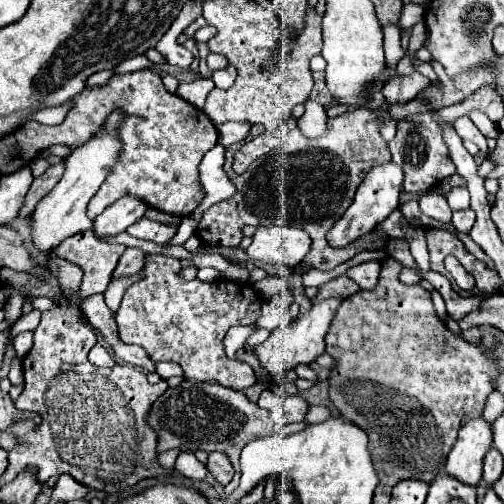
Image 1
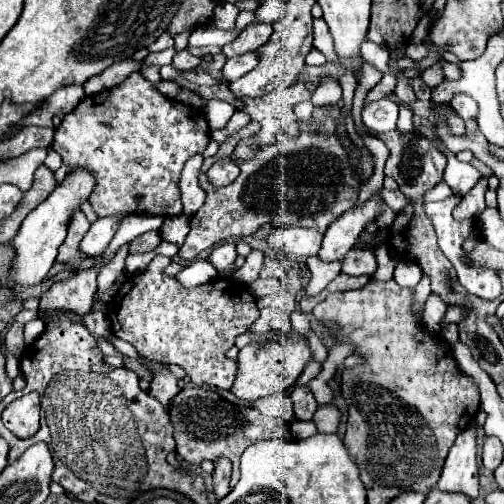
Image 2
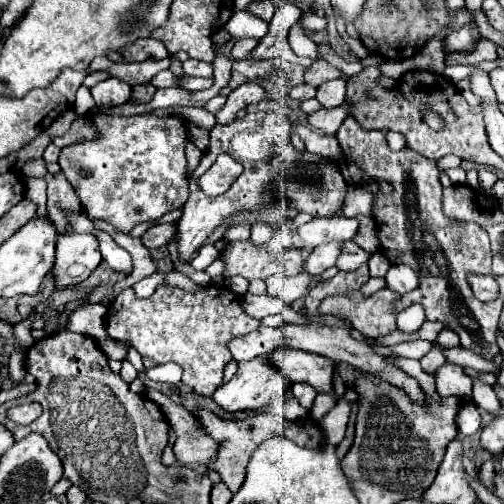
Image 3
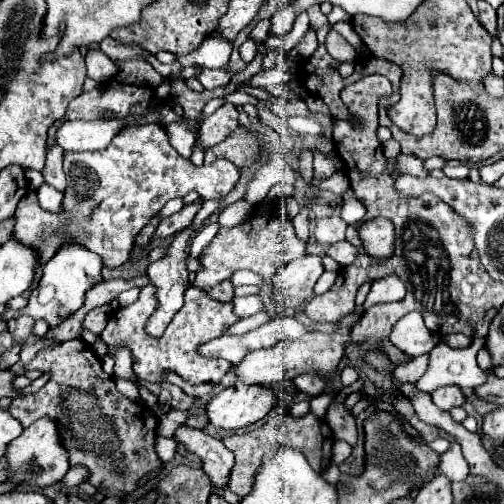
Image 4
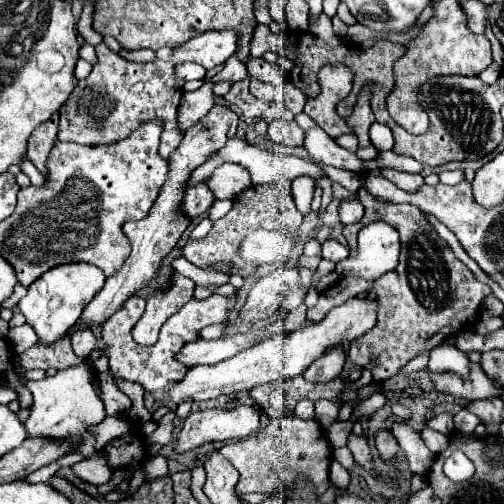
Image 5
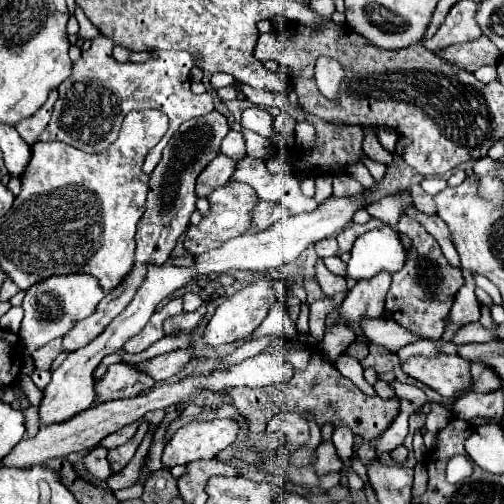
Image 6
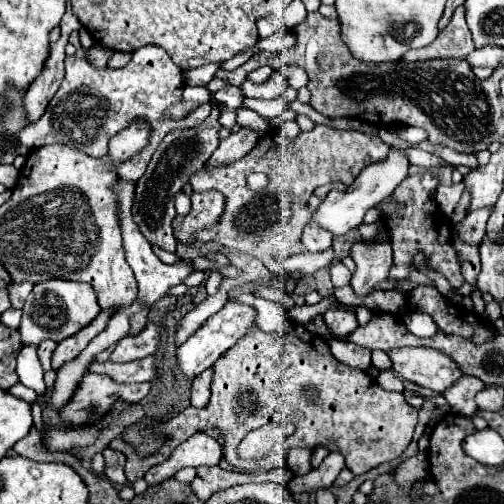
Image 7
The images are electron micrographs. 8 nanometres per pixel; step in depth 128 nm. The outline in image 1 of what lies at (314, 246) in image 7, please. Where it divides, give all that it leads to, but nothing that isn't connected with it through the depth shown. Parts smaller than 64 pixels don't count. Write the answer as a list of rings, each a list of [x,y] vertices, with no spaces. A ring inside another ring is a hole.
[[[376,260],[362,262],[362,264],[350,266],[346,270],[346,276],[352,278],[362,290],[372,290],[378,282],[378,274],[380,274],[380,262],[376,262]]]

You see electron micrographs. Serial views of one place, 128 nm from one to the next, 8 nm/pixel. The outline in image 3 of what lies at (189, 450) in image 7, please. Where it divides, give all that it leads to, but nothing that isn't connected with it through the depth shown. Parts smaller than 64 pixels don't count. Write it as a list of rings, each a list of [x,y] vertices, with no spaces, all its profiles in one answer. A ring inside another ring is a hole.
[[[260,356],[256,360],[238,364],[234,378],[216,390],[212,400],[226,412],[260,410],[274,398],[280,398],[288,384],[290,380],[284,380],[276,368],[266,366],[264,358]]]

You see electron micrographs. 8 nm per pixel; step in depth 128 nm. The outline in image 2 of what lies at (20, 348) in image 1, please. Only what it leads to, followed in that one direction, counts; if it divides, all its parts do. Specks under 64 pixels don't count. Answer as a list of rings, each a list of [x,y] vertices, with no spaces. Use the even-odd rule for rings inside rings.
[[[39,318],[28,322],[24,326],[24,332],[23,332],[25,343],[27,345],[32,344],[32,342],[34,342],[34,340],[36,340],[36,338],[38,338],[38,336],[42,334],[44,329],[45,325]]]

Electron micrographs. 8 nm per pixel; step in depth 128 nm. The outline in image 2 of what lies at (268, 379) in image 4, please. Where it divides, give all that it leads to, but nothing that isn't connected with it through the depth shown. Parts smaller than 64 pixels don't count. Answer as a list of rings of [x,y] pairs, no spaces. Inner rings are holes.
[[[316,360],[308,362],[308,364],[304,366],[304,370],[302,370],[302,374],[298,376],[296,384],[308,384],[312,378],[316,378],[316,376],[320,374],[320,370],[322,370],[322,364],[320,364],[320,362],[316,362]]]

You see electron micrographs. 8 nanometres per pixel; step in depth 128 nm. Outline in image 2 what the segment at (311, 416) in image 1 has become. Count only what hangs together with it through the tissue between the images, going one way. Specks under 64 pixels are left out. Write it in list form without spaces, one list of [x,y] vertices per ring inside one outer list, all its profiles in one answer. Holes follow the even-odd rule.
[[[328,404],[328,406],[320,406],[316,410],[316,414],[314,414],[312,420],[316,422],[318,432],[322,432],[322,434],[336,434],[338,424],[340,424],[340,418],[342,418],[340,410],[336,406]]]

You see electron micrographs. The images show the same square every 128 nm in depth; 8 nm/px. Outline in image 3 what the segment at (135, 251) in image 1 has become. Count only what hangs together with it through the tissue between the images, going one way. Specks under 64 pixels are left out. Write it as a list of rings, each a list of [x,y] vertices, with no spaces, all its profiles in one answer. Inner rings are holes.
[[[168,222],[168,224],[156,224],[154,228],[150,228],[144,236],[142,236],[142,244],[146,248],[160,248],[164,244],[168,244],[176,234],[176,222]]]

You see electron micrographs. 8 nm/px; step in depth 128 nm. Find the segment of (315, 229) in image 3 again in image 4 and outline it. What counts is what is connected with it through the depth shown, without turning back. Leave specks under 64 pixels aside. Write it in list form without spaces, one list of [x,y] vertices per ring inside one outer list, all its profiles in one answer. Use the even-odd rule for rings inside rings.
[[[332,216],[332,218],[322,218],[316,222],[316,230],[314,236],[318,242],[322,244],[336,244],[344,240],[344,232],[346,232],[346,222],[340,216]]]

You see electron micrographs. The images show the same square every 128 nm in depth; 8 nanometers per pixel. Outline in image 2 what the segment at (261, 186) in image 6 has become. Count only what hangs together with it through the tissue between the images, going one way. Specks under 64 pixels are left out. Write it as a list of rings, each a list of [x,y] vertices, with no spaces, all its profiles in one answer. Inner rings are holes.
[[[130,74],[122,84],[110,88],[110,92],[100,92],[100,94],[94,94],[94,96],[86,96],[70,114],[66,114],[66,118],[62,120],[62,124],[58,126],[56,130],[56,142],[52,142],[52,148],[62,156],[62,162],[66,168],[74,170],[74,168],[84,168],[84,170],[90,170],[94,176],[96,176],[96,186],[94,190],[90,192],[90,202],[94,206],[94,210],[98,212],[98,216],[130,216],[130,214],[162,214],[162,216],[176,216],[180,214],[182,210],[182,204],[180,204],[180,188],[178,188],[178,180],[180,180],[180,170],[184,166],[184,162],[194,156],[194,154],[202,154],[206,144],[208,144],[208,124],[206,124],[206,118],[202,114],[202,110],[194,110],[192,106],[186,106],[186,104],[180,104],[180,102],[174,102],[162,94],[156,92],[154,84],[144,80],[140,74]],[[220,158],[210,170],[208,170],[208,182],[216,188],[220,186],[228,186],[232,180],[236,180],[236,176],[240,174],[240,168],[236,166],[236,162],[232,158]]]

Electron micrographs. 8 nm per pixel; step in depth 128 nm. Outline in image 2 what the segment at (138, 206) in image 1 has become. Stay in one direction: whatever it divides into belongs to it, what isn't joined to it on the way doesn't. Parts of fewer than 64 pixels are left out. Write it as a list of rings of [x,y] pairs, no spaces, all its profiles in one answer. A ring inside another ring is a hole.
[[[116,216],[100,218],[98,222],[94,222],[78,246],[80,254],[82,256],[102,254],[106,250],[106,246],[110,244],[110,240],[118,228],[118,222],[120,222],[120,218],[116,218]]]

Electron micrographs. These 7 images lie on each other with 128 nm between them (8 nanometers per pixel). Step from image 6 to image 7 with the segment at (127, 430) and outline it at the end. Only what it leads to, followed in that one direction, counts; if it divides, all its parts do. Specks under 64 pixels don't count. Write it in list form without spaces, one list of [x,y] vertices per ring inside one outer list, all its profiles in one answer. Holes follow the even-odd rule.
[[[284,310],[284,324],[278,332],[272,332],[272,334],[262,332],[256,324],[252,324],[252,328],[212,364],[212,370],[214,370],[214,374],[212,374],[212,384],[210,384],[212,386],[210,404],[204,410],[188,408],[188,410],[182,410],[178,416],[174,416],[168,422],[168,428],[172,428],[172,440],[168,440],[168,444],[164,444],[164,448],[156,456],[148,456],[148,460],[136,460],[134,450],[126,442],[122,442],[122,438],[116,438],[110,444],[112,448],[126,454],[126,478],[130,484],[140,480],[152,466],[162,464],[178,444],[188,440],[192,434],[208,430],[208,428],[216,428],[224,436],[224,446],[222,446],[224,458],[228,464],[234,466],[236,472],[258,472],[258,470],[274,468],[272,460],[238,460],[236,458],[236,448],[242,442],[242,438],[248,432],[252,432],[264,424],[270,424],[270,422],[274,422],[274,424],[290,422],[296,427],[294,434],[283,442],[286,444],[286,449],[283,443],[281,450],[275,450],[275,446],[272,448],[270,454],[274,454],[278,460],[281,460],[283,456],[286,457],[288,450],[293,447],[326,446],[330,452],[340,452],[346,460],[346,468],[356,476],[376,468],[382,462],[396,460],[412,440],[418,412],[404,402],[404,396],[400,392],[382,390],[378,386],[376,378],[372,378],[368,372],[350,368],[350,366],[338,362],[330,352],[328,340],[324,340],[316,332],[310,332],[302,324],[290,320],[286,310]]]

